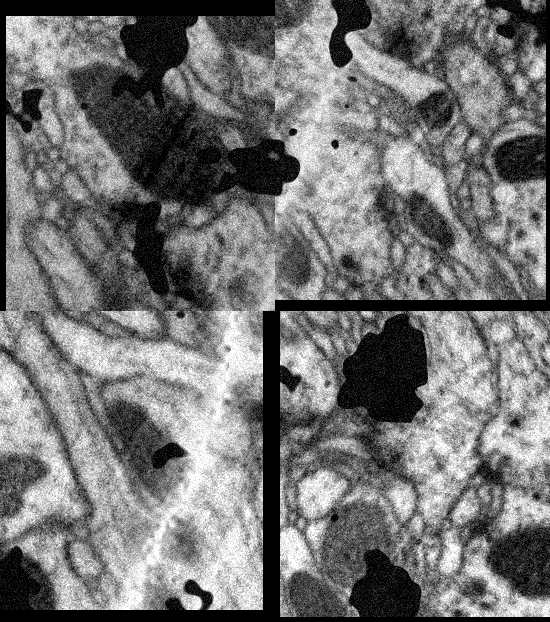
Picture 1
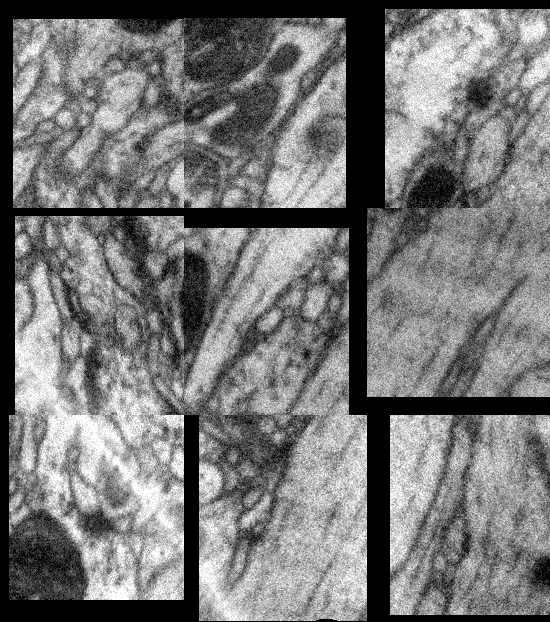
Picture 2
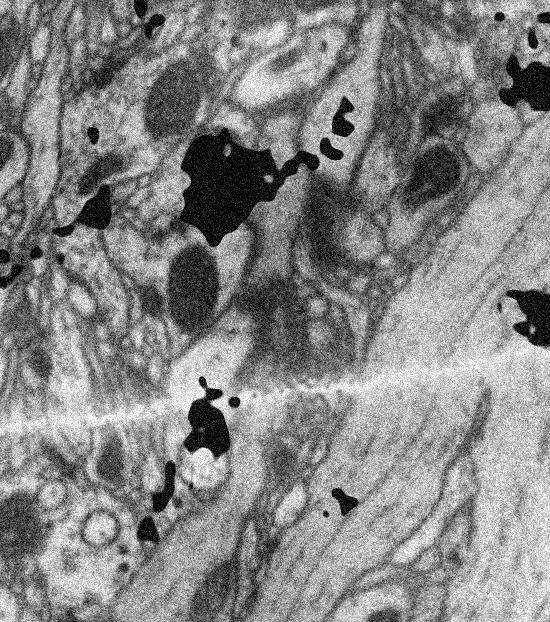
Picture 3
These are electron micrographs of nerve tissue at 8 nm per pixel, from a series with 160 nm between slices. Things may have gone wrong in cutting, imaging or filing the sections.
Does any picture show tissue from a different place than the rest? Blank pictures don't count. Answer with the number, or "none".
none

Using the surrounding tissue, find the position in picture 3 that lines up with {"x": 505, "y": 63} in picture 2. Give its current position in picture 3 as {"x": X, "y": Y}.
{"x": 502, "y": 78}

